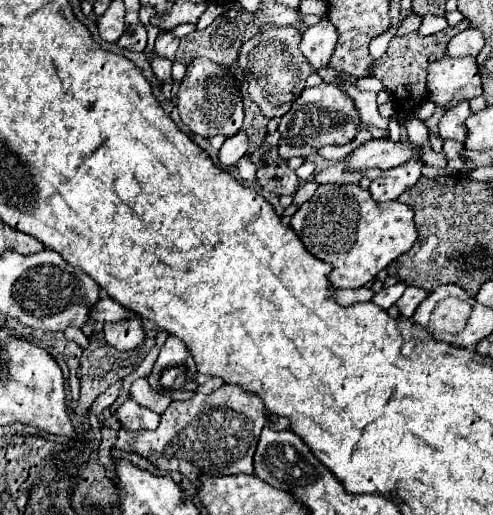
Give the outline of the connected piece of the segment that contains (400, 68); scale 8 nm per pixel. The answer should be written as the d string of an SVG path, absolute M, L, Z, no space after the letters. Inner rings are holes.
M460 21L456 27L446 27L444 31L436 33L436 35L430 35L430 37L418 37L416 33L410 33L410 35L404 35L404 37L394 37L390 41L388 51L384 53L384 57L372 63L372 69L370 69L372 77L376 77L382 83L390 85L386 89L390 91L394 107L396 107L398 113L408 115L428 99L426 97L426 69L428 69L430 61L436 61L436 59L444 57L448 41L456 33L460 33L460 31L468 29L468 27L470 27L468 21Z

